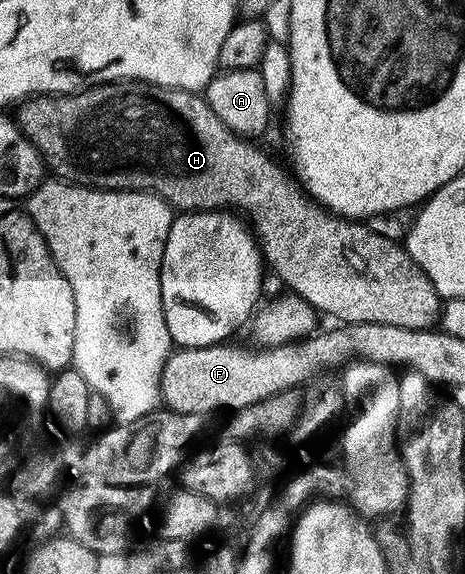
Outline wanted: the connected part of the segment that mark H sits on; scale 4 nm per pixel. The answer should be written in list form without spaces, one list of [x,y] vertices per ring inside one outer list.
[[[127,79],[125,81],[103,81],[101,83],[95,83],[93,85],[87,85],[85,89],[79,89],[76,93],[51,93],[49,95],[35,95],[29,99],[23,100],[21,104],[17,106],[18,109],[18,117],[16,116],[16,124],[19,129],[21,129],[22,133],[27,137],[27,139],[32,143],[32,147],[36,147],[36,151],[40,154],[43,159],[45,168],[47,170],[50,169],[55,178],[61,179],[67,183],[73,183],[76,185],[85,185],[92,189],[117,189],[119,191],[137,191],[139,193],[154,193],[158,197],[164,198],[164,200],[175,210],[178,211],[216,211],[221,207],[234,207],[230,205],[236,205],[240,209],[244,209],[246,211],[245,216],[248,218],[249,224],[252,226],[253,232],[256,234],[256,240],[262,250],[262,256],[264,258],[265,264],[268,266],[269,272],[270,269],[275,273],[276,276],[279,277],[280,280],[286,284],[285,288],[289,290],[291,293],[297,294],[298,297],[302,297],[307,301],[307,303],[319,313],[327,313],[330,317],[339,317],[337,319],[342,323],[352,323],[352,324],[364,324],[364,323],[380,323],[381,325],[386,326],[396,326],[396,327],[404,327],[405,330],[431,330],[440,320],[441,320],[441,306],[442,306],[442,298],[439,293],[436,291],[434,287],[432,287],[432,281],[428,279],[426,274],[424,274],[423,269],[416,263],[414,259],[410,255],[408,255],[405,246],[398,242],[396,243],[392,238],[382,234],[377,233],[374,229],[369,229],[369,224],[363,223],[358,219],[347,219],[339,214],[330,212],[329,209],[318,204],[317,201],[314,200],[313,197],[307,195],[301,184],[297,180],[292,179],[291,174],[281,169],[280,166],[277,165],[276,162],[273,161],[272,158],[269,157],[268,154],[265,153],[262,149],[257,149],[255,142],[253,140],[247,139],[245,137],[239,137],[238,134],[233,133],[228,127],[224,127],[224,123],[220,123],[220,119],[216,119],[216,111],[212,111],[212,107],[208,107],[208,103],[206,102],[205,96],[199,95],[197,92],[188,90],[188,89],[173,89],[172,87],[168,87],[167,85],[157,85],[156,83],[152,83],[151,81],[135,81],[133,79]]]

